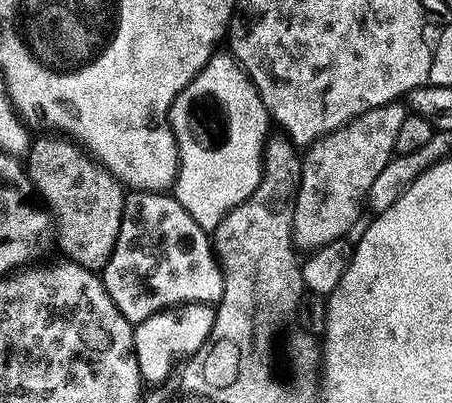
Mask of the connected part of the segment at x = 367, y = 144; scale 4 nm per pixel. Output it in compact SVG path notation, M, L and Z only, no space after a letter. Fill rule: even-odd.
M391 103L381 105L372 111L364 111L364 115L353 117L347 125L341 125L331 133L326 133L322 138L305 150L302 159L302 178L298 193L294 196L294 218L292 231L294 243L299 250L318 250L326 244L341 242L341 237L353 227L362 213L362 205L367 204L372 182L376 175L384 171L390 158L395 156L396 135L400 135L400 127L408 116L405 104Z

